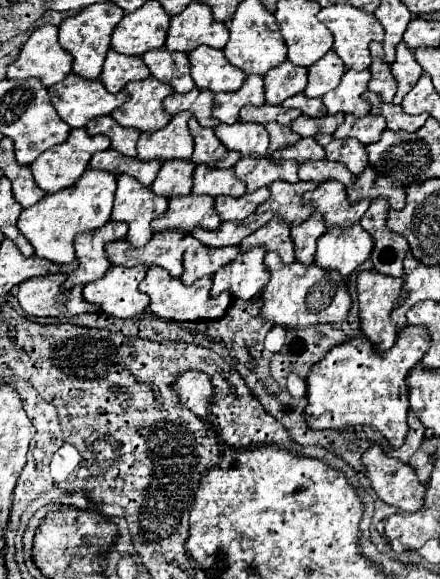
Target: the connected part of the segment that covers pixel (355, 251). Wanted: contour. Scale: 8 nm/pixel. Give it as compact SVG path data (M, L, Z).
M355 225L347 231L327 231L317 241L315 265L327 271L339 271L343 281L363 265L371 255L371 235Z

